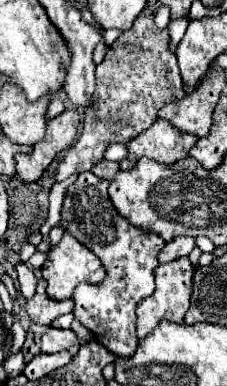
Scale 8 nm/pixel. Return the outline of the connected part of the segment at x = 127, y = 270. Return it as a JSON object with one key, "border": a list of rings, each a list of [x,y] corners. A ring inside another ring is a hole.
{"border":[[[90,171],[80,173],[76,183],[66,191],[62,225],[64,231],[94,251],[106,269],[106,279],[102,283],[81,283],[74,290],[74,319],[90,329],[94,339],[110,353],[130,359],[138,347],[136,303],[154,291],[154,269],[158,267],[158,253],[164,247],[164,239],[156,233],[138,229],[120,217],[108,197],[108,183],[110,181],[100,179]],[[80,309],[92,315],[80,315]]]}

